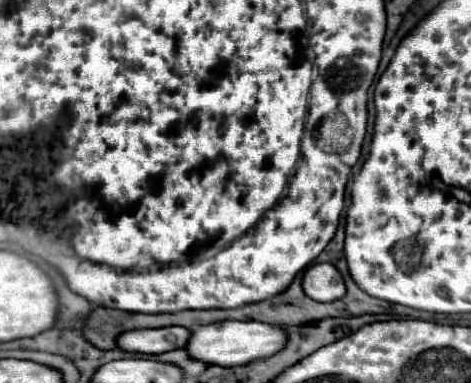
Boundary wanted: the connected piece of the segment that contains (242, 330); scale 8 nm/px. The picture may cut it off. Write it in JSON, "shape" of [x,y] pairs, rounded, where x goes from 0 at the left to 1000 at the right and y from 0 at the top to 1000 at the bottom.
{"shape":[[[482,836],[482,841],[456,841],[456,846],[435,846],[423,851],[414,862],[406,862],[406,883],[397,888],[397,903],[389,914],[397,914],[401,935],[435,945],[435,950],[461,950],[461,956],[507,956],[507,950],[524,950],[541,935],[571,935],[575,924],[592,919],[609,893],[609,877],[597,856],[575,851],[575,846],[558,846],[558,841],[512,841],[512,836]]]}

